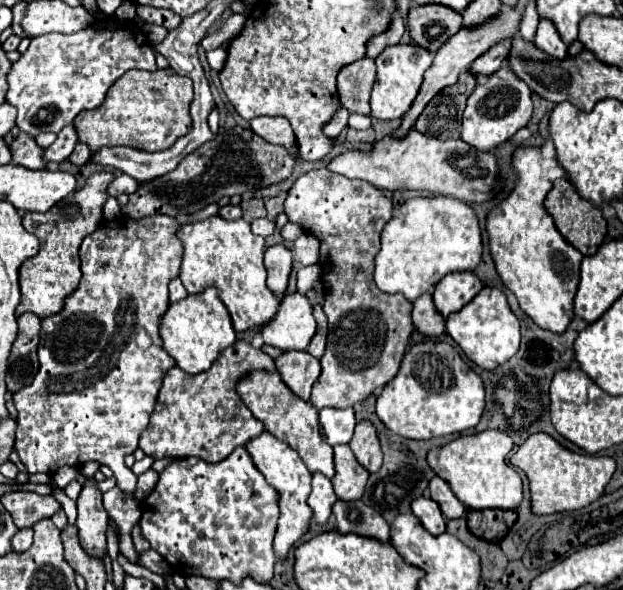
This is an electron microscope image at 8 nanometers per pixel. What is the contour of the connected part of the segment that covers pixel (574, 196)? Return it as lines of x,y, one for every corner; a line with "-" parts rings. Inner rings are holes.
557,179
553,183
553,189
549,191
549,195
545,199
545,211
553,217
555,227
559,229
563,239
569,245
573,245
577,251
581,251
581,255
595,255
599,245
605,241
607,221
603,219
601,209
597,205
589,203
587,199
583,199
567,179

